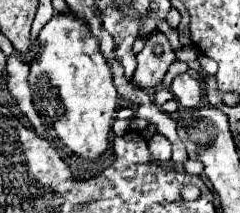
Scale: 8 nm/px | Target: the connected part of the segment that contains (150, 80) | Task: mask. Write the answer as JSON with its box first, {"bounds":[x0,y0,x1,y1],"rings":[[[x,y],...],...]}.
{"bounds":[133,31,175,89],"rings":[[[153,31],[143,51],[137,55],[137,69],[133,75],[133,83],[141,89],[155,89],[161,85],[169,65],[175,61],[175,51],[169,45],[167,37],[161,31]]]}

